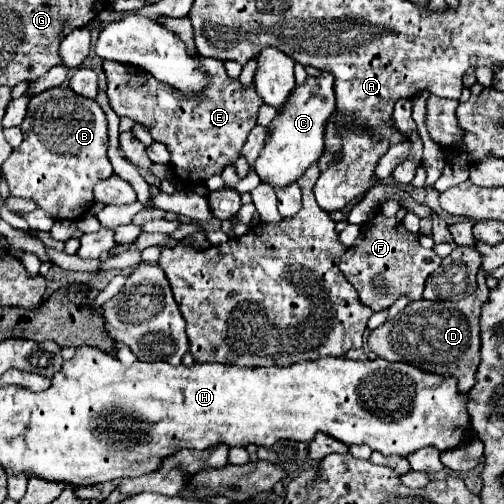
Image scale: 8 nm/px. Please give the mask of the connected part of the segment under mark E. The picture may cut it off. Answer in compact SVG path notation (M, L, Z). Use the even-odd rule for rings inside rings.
M200 58L200 64L208 68L208 76L212 76L212 88L208 88L200 100L184 100L166 84L152 80L148 72L124 68L124 64L112 64L112 60L104 60L112 110L118 116L128 116L146 126L152 138L170 150L174 176L184 184L206 182L212 174L222 174L226 166L234 164L250 130L256 126L256 114L262 106L256 90L244 90L238 80L226 74L226 68L220 60Z

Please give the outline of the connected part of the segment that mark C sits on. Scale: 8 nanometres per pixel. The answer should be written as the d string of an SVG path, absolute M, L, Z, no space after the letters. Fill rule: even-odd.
M322 72L320 78L308 78L306 84L296 86L292 96L288 96L288 104L284 112L280 112L272 124L268 126L268 142L264 144L254 170L260 182L270 184L274 188L286 188L294 184L304 170L314 164L324 152L324 124L336 106L334 98L334 80L328 72ZM288 138L288 140L278 140Z

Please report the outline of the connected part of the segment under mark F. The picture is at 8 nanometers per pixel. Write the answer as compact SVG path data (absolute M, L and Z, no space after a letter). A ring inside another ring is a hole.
M374 214L362 224L358 238L342 256L340 270L354 284L360 302L372 308L372 312L380 312L388 310L400 296L408 296L410 304L422 300L426 278L440 266L440 262L442 258L434 250L422 248L418 236L408 232L400 220Z

